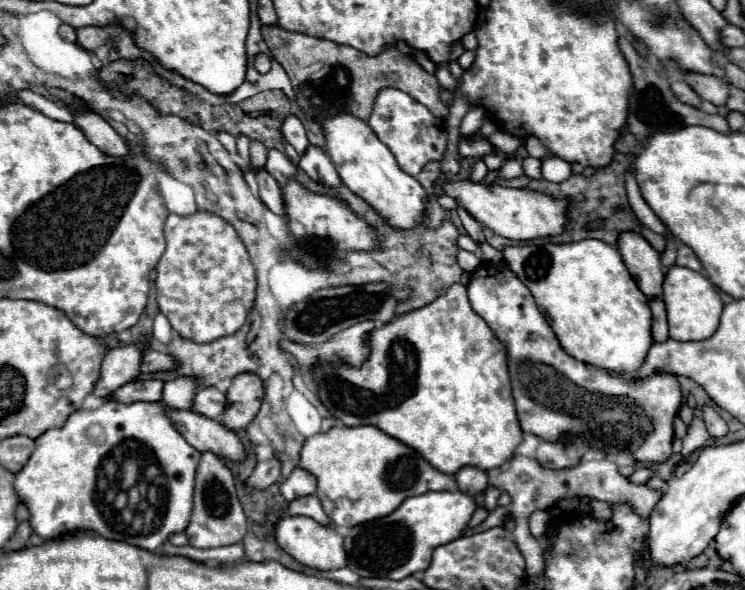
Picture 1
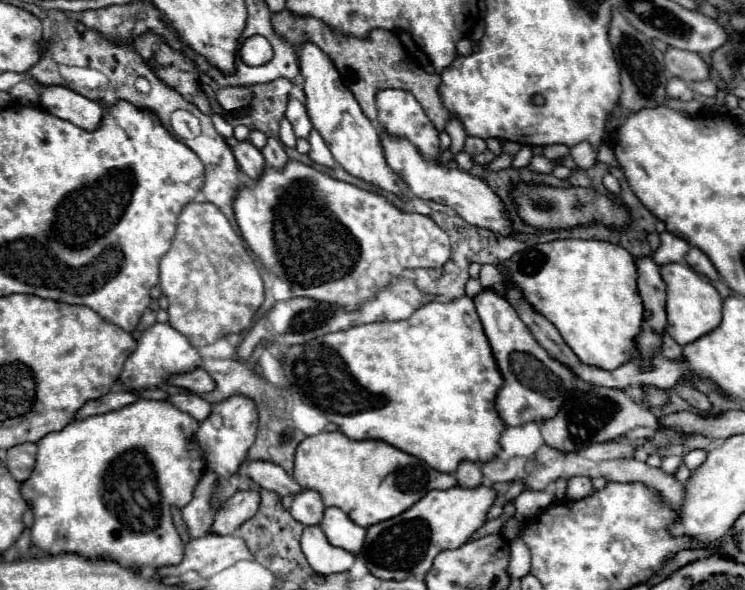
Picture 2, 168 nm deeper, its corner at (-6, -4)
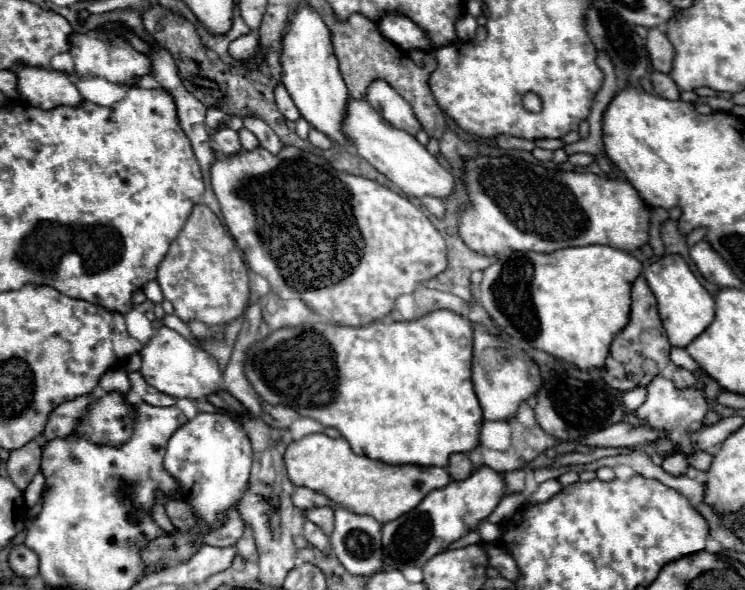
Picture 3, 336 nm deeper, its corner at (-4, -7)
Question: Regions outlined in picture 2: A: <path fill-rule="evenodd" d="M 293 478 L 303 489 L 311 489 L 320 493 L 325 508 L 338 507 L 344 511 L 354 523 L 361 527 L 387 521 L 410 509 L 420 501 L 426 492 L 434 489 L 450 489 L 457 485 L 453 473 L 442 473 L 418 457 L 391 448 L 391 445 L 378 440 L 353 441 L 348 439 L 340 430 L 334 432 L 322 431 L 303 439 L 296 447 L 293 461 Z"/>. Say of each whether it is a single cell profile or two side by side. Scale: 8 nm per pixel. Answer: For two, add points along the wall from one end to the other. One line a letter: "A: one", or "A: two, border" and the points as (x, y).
A: one

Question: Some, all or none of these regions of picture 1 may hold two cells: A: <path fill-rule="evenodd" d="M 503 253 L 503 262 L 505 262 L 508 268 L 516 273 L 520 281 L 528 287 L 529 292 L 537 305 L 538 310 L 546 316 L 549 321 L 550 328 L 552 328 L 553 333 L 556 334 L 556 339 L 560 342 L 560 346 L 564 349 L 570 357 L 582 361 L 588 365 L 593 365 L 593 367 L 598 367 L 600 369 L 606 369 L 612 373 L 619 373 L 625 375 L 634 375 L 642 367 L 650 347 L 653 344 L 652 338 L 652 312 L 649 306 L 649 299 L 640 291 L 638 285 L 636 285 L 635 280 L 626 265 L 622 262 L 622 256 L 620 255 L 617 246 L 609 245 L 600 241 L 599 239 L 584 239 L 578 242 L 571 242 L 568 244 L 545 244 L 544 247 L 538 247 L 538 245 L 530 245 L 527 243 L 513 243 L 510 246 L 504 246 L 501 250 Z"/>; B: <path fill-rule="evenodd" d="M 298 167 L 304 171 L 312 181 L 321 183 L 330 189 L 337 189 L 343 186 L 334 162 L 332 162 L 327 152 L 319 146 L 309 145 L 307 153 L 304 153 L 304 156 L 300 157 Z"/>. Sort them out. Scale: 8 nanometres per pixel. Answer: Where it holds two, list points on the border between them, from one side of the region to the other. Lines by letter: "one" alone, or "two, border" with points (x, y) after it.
A: one
B: one

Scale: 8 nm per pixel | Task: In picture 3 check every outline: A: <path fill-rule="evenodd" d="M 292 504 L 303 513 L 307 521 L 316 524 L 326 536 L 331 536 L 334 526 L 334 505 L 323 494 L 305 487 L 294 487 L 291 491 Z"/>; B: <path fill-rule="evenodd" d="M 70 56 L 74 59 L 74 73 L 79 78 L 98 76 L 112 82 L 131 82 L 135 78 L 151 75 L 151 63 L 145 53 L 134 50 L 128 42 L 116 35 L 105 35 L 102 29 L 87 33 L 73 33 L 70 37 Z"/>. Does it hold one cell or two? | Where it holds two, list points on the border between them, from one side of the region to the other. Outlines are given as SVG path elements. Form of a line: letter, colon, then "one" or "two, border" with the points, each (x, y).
A: two, border (333, 507), (317, 505), (302, 511)
B: one

